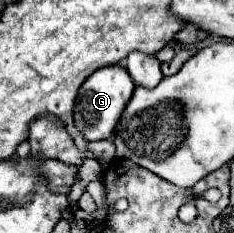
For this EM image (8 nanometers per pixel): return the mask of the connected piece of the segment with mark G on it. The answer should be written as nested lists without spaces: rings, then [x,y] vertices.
[[[110,64],[110,66],[98,68],[92,76],[88,76],[88,80],[80,86],[80,92],[76,98],[76,108],[74,108],[76,128],[84,134],[84,138],[88,142],[104,140],[104,138],[112,136],[112,130],[114,130],[116,122],[120,120],[120,114],[122,114],[124,106],[128,104],[128,98],[132,96],[134,88],[136,86],[132,82],[128,70],[120,64]]]

